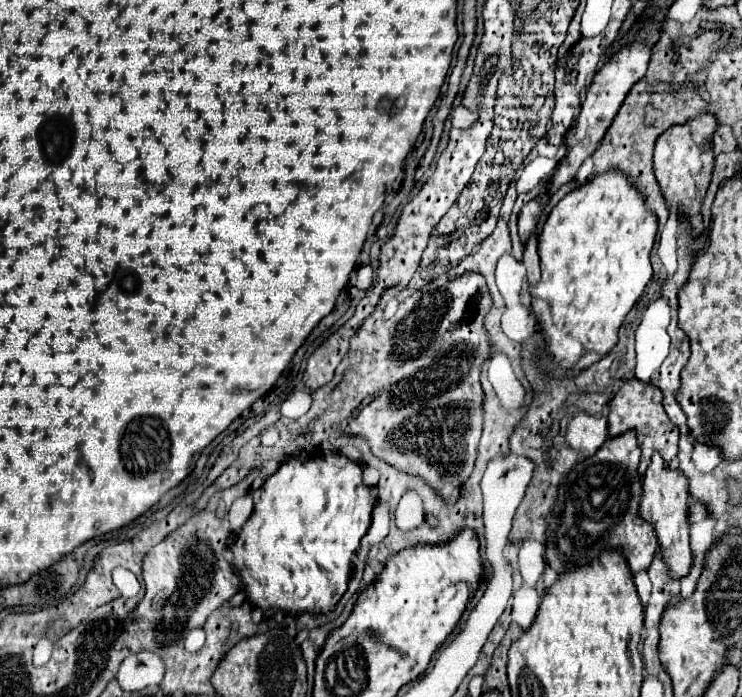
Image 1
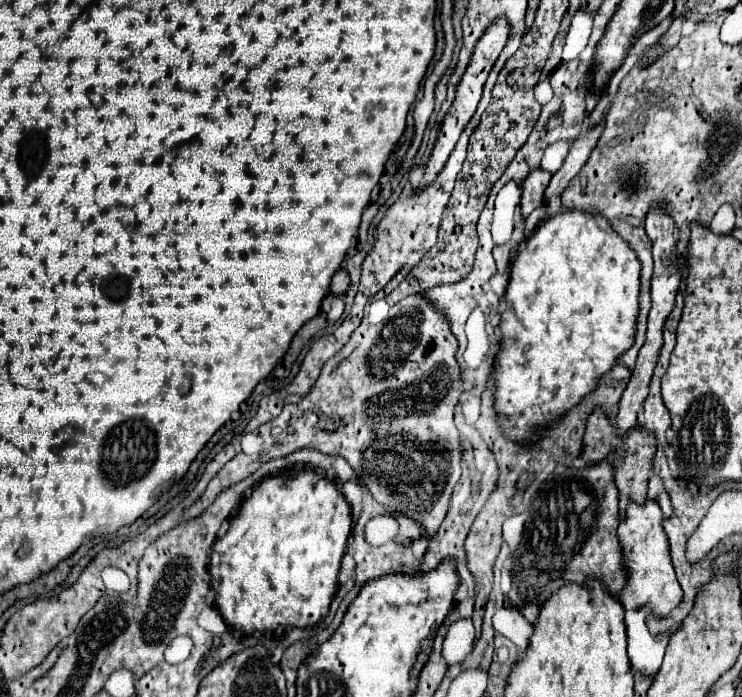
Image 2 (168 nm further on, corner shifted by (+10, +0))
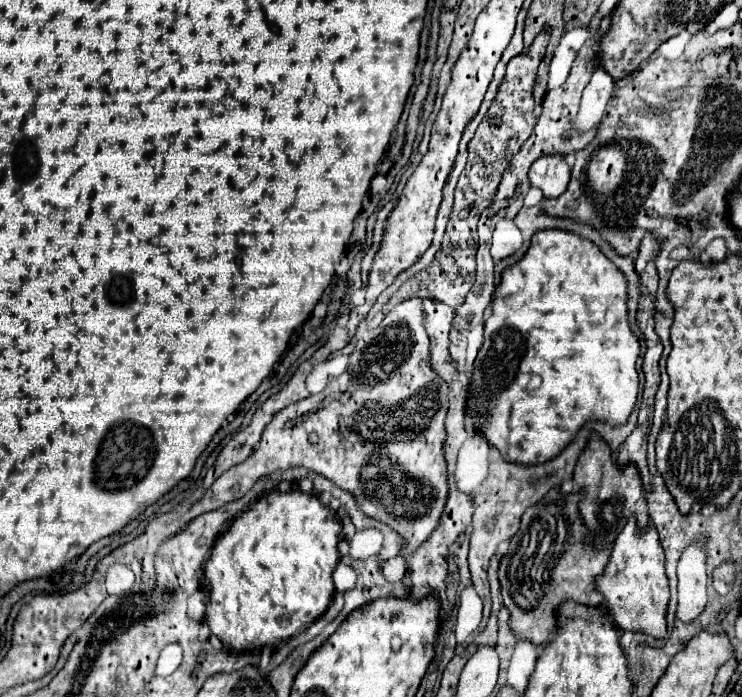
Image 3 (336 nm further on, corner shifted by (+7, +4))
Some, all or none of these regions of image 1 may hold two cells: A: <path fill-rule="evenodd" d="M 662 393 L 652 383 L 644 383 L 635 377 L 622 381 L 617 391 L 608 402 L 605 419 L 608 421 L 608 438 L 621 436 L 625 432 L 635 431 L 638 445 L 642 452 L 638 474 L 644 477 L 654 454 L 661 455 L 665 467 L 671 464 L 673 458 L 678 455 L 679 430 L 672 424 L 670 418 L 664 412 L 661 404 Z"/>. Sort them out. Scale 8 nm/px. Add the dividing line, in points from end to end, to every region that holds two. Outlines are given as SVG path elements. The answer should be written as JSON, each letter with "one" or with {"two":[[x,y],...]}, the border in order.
{"A":"one"}

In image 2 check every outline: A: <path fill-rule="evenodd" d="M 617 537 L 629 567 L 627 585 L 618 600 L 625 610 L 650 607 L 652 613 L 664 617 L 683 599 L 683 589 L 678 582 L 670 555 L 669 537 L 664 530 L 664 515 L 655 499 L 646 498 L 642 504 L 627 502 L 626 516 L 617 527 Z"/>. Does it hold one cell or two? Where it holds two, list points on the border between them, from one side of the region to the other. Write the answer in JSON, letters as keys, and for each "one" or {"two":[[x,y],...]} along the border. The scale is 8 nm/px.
{"A":"one"}

